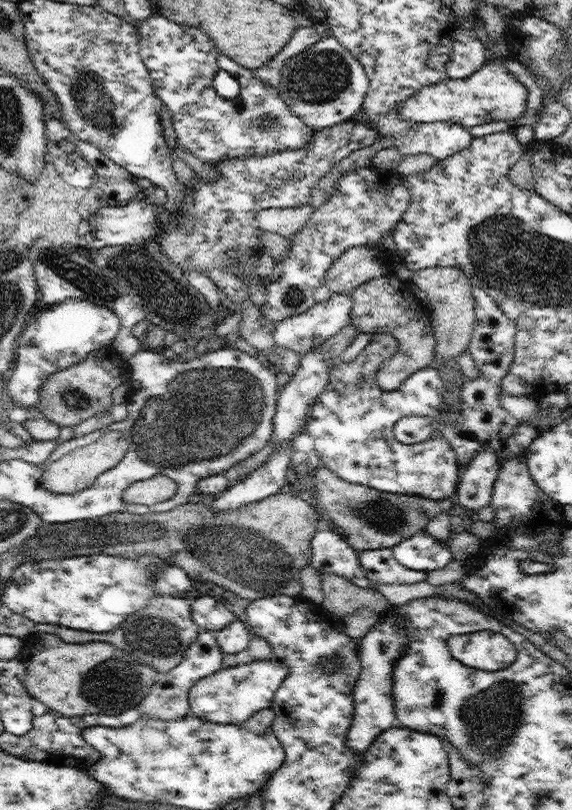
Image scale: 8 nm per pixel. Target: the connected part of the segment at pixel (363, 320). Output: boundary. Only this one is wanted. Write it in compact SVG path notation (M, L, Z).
M394 274L373 278L352 291L351 323L359 333L390 333L398 341L398 351L394 357L384 363L376 373L376 380L383 391L396 391L405 380L417 370L432 366L435 358L436 337L428 324L433 316L428 305L417 303L416 294L410 289L410 283L400 281Z

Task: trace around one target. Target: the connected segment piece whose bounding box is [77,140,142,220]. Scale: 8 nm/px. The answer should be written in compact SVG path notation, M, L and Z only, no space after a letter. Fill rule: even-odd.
M79 140L77 149L95 170L92 186L89 186L81 201L82 220L94 216L100 207L120 206L140 197L142 187L135 183L134 176L118 166L97 146Z

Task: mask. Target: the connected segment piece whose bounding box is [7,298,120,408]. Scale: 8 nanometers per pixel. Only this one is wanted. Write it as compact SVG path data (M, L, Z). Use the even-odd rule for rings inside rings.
M76 298L66 299L38 312L17 339L15 362L7 384L11 406L37 406L41 386L52 373L74 366L88 354L115 344L119 326L120 320L112 310Z

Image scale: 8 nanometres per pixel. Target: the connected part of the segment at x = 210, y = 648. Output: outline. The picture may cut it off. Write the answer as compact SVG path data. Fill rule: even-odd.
M201 630L195 641L188 647L182 660L167 673L161 675L151 686L150 692L137 706L143 712L143 718L176 720L190 714L189 692L192 686L201 678L210 676L213 672L224 668L224 652L217 643L214 631Z

